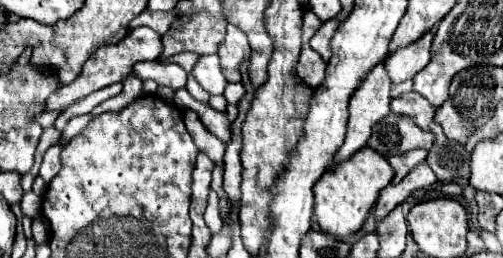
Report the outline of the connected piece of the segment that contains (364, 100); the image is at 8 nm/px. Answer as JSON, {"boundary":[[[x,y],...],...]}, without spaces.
{"boundary":[[[379,63],[379,65],[375,65],[375,67],[371,69],[371,73],[367,75],[367,79],[361,83],[361,87],[353,93],[353,97],[351,97],[351,101],[349,101],[349,123],[347,123],[345,143],[343,143],[343,145],[339,147],[339,151],[335,153],[331,165],[337,165],[337,163],[345,161],[345,159],[351,157],[355,151],[359,151],[361,147],[367,145],[367,139],[371,137],[373,125],[375,125],[379,119],[387,117],[389,111],[391,111],[391,109],[389,109],[389,103],[391,103],[389,91],[391,91],[391,81],[389,81],[389,77],[387,77],[387,71],[385,71],[383,63]]]}

